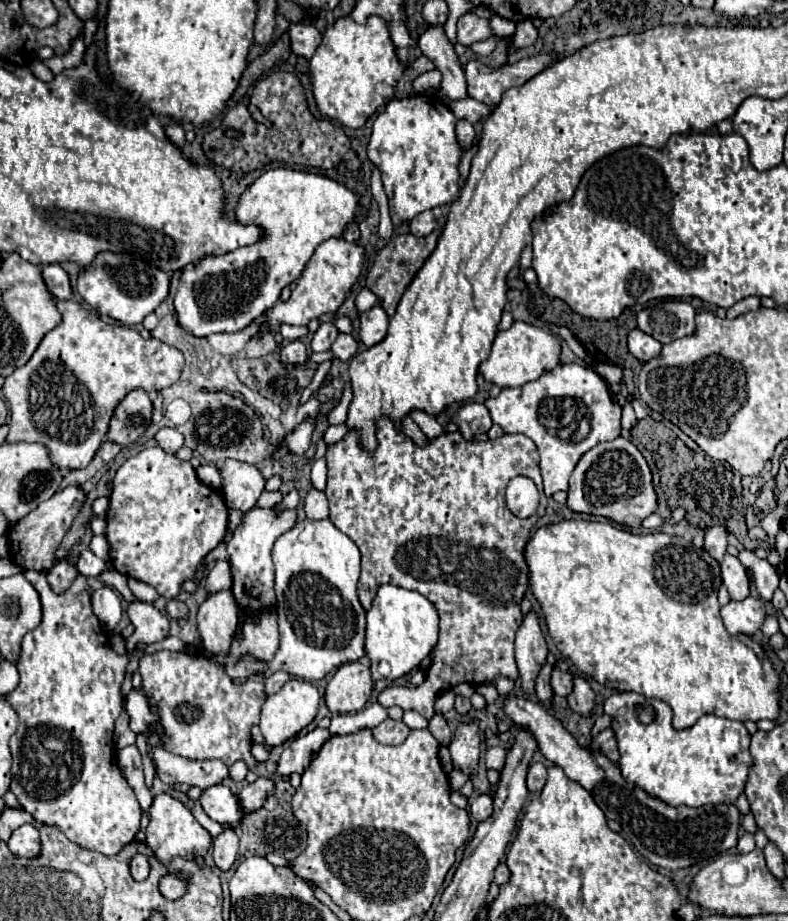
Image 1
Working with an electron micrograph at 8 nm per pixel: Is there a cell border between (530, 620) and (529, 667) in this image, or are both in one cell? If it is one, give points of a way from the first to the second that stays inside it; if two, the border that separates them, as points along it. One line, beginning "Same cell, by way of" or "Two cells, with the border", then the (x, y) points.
Same cell, by way of (526, 665)

